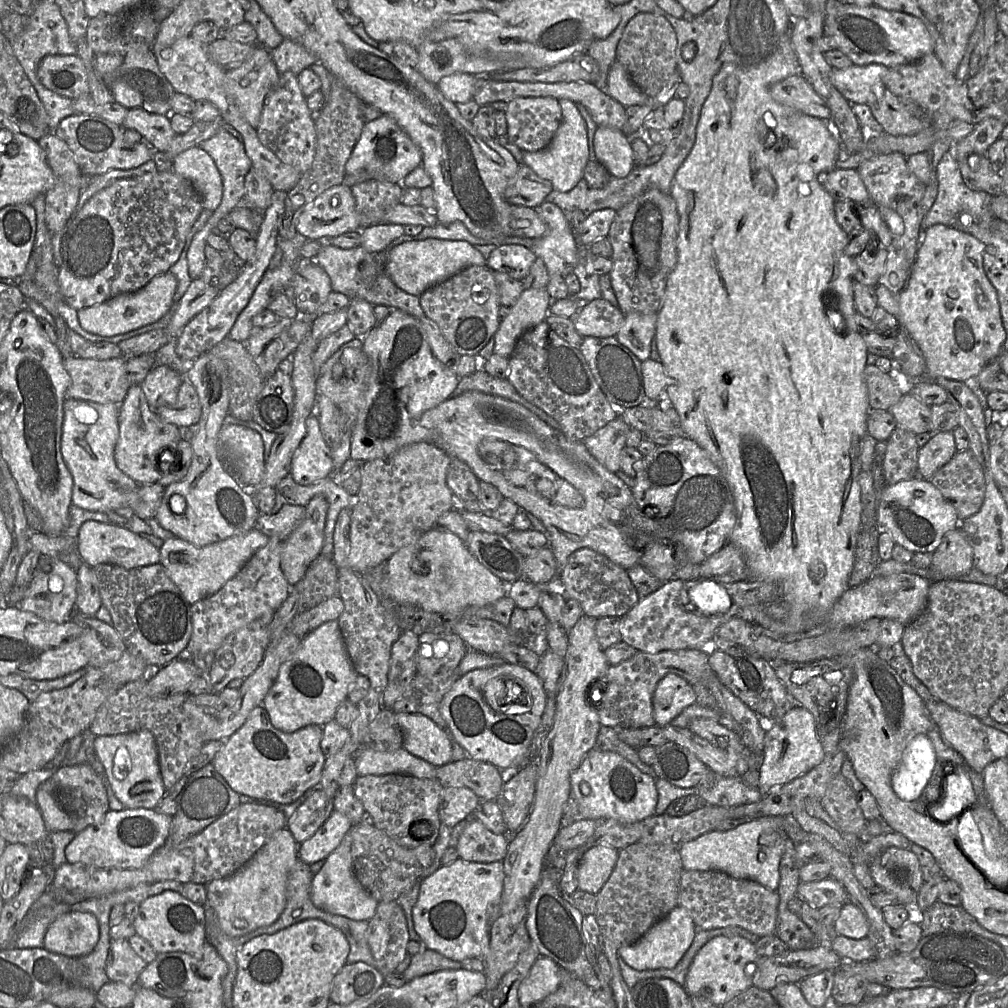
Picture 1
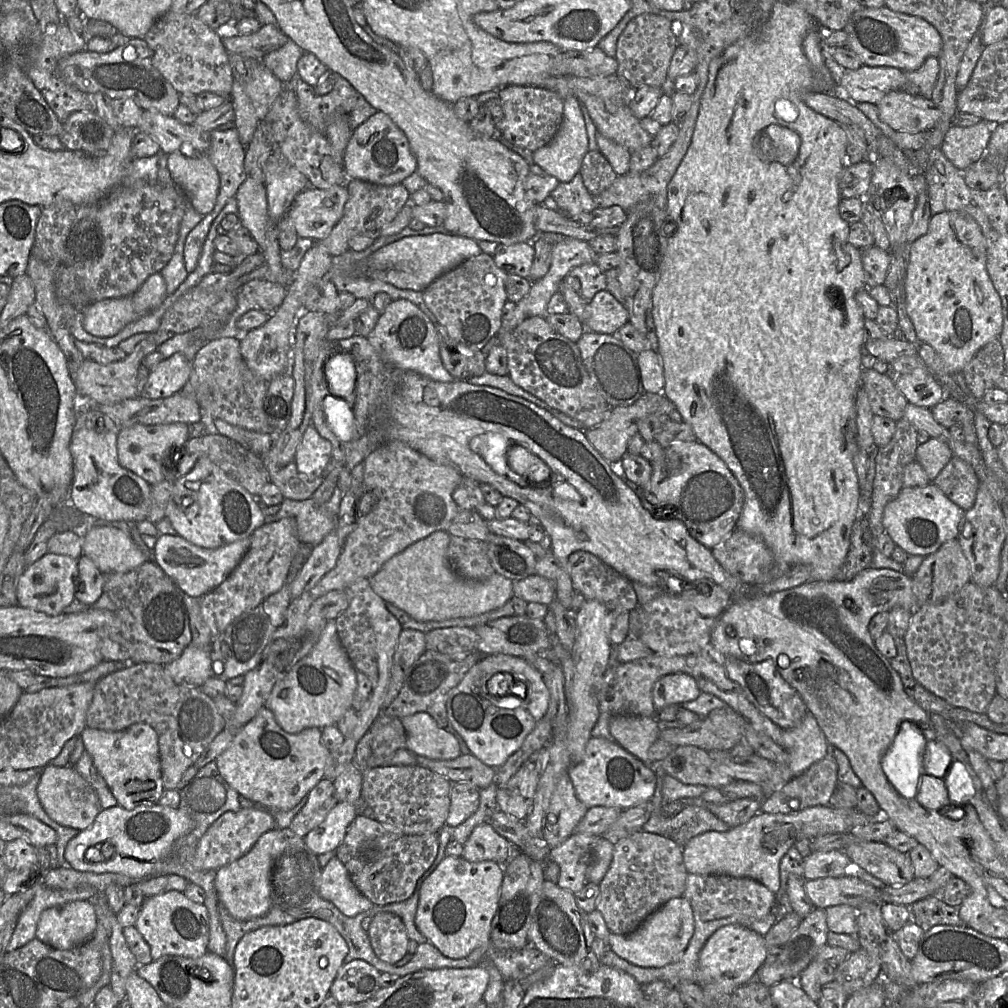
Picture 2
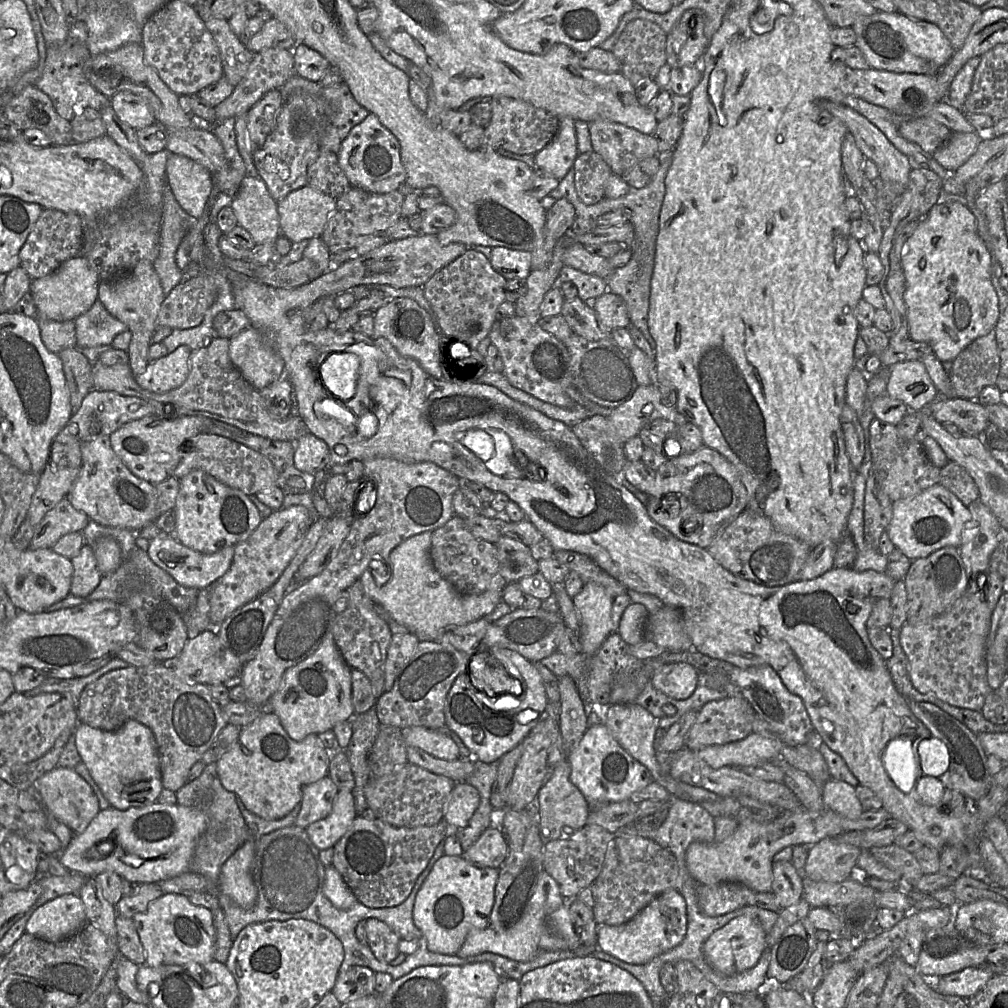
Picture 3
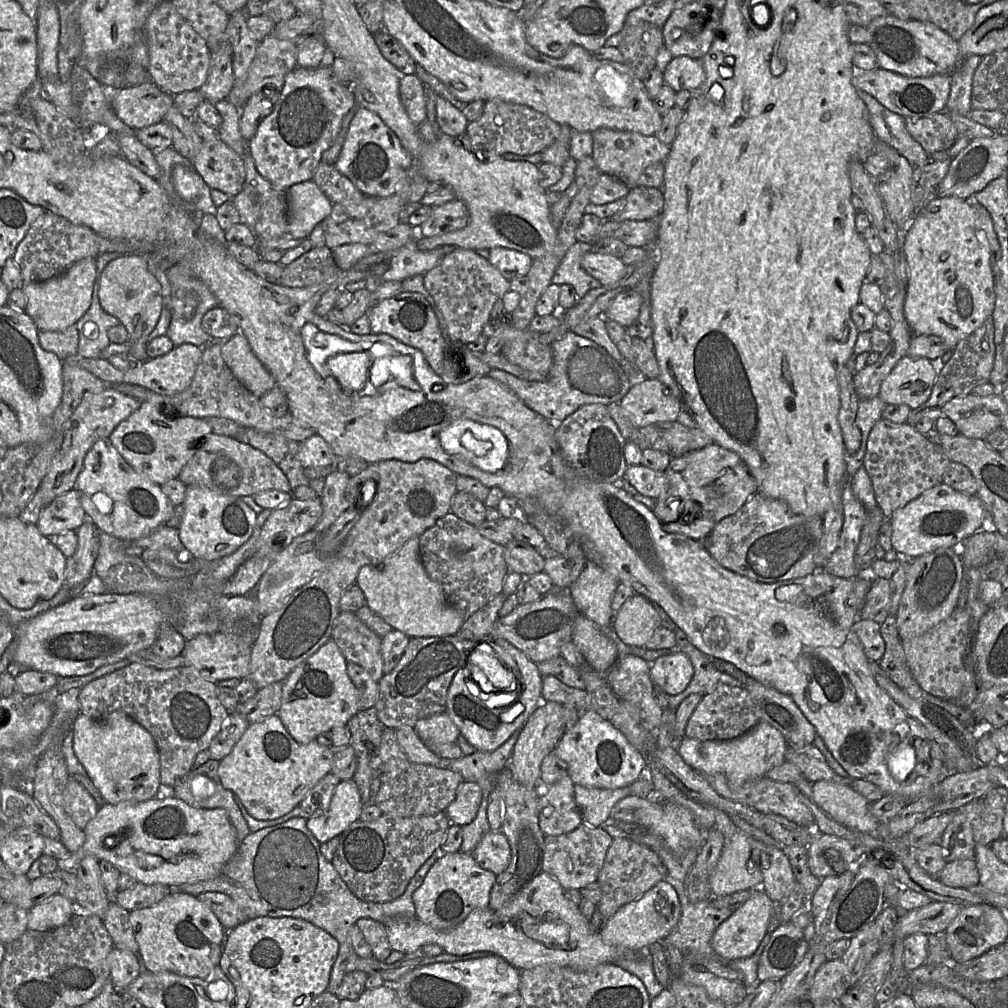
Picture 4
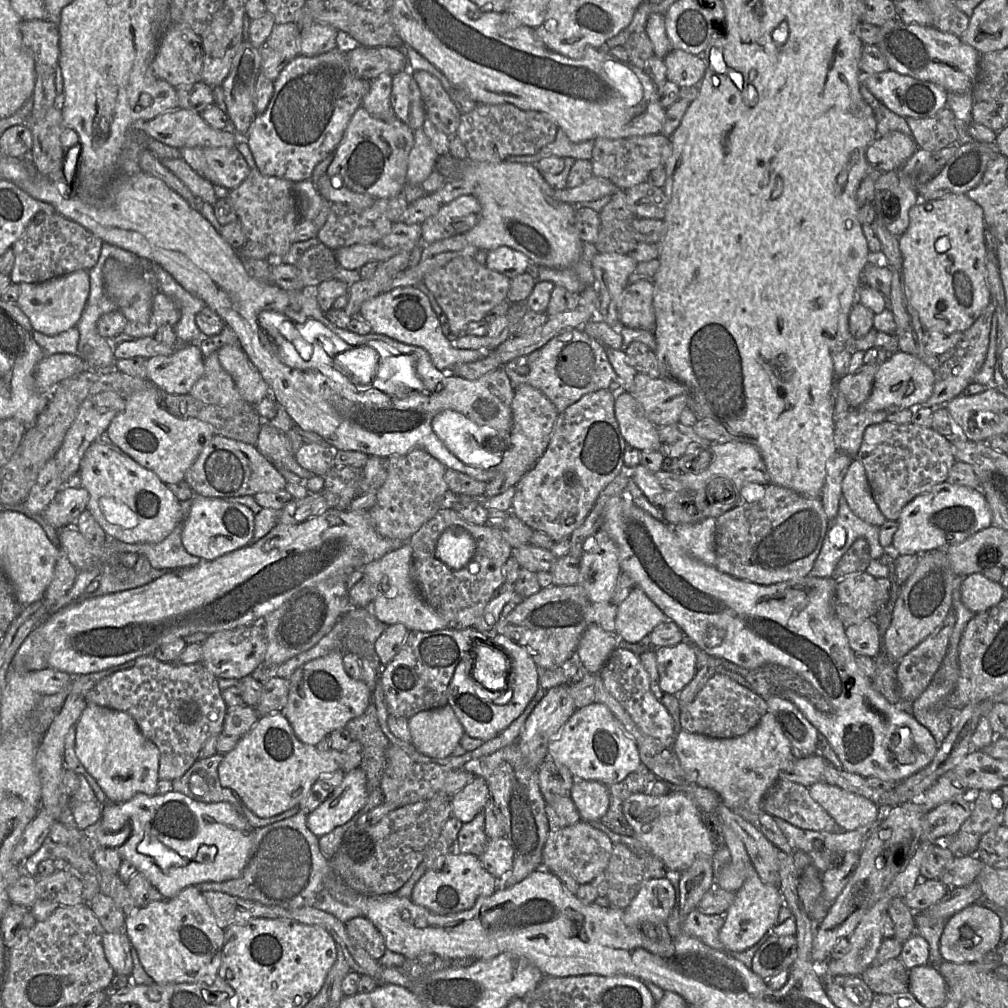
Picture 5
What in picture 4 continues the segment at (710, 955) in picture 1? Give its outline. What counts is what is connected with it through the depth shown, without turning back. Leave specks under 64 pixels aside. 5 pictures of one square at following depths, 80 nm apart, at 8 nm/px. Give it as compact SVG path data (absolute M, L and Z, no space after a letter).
M762 888L751 889L751 893L750 898L741 907L734 910L732 915L723 921L712 935L711 946L717 958L724 962L753 955L768 929L776 905Z

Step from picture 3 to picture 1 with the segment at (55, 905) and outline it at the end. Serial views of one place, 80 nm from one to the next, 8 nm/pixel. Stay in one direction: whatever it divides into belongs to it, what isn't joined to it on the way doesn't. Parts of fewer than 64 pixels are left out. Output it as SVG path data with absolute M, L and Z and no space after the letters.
M71 911L59 915L48 926L44 947L69 957L86 956L95 948L99 935L98 921L93 914Z

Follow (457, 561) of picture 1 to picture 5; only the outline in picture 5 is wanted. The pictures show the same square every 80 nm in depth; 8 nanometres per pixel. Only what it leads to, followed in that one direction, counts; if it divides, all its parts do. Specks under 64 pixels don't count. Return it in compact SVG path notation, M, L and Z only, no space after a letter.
M404 543L381 559L372 561L362 568L371 587L373 600L368 605L371 613L386 625L403 624L410 631L431 632L449 628L448 622L437 615L421 598L411 577L412 548Z

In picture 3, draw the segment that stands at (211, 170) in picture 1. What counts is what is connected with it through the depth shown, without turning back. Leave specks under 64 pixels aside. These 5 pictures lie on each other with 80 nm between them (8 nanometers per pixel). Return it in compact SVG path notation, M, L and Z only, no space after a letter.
M174 153L168 158L166 169L167 185L181 207L193 218L201 218L213 190L209 170L186 156Z

